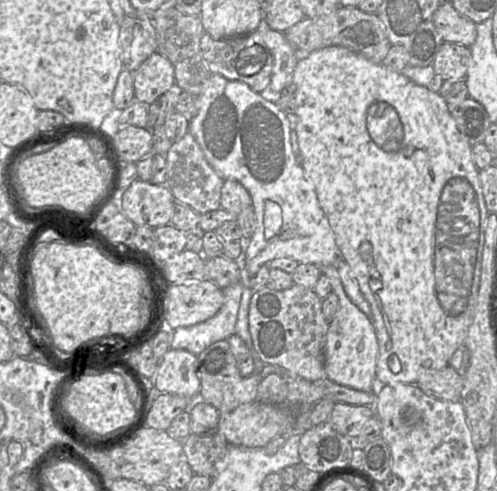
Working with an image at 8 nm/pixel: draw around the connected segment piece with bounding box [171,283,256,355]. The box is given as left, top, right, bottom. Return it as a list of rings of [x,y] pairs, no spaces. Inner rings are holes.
[[[235,283],[224,288],[224,302],[218,313],[202,323],[175,329],[173,331],[171,349],[185,350],[194,355],[199,355],[213,343],[227,340],[231,335],[236,333],[246,343],[248,348],[252,350],[248,314],[251,298],[255,292],[256,291],[244,287],[241,283]]]

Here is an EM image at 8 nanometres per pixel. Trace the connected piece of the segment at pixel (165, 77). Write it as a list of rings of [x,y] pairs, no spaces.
[[[158,52],[133,71],[136,101],[150,105],[175,85],[173,65]]]

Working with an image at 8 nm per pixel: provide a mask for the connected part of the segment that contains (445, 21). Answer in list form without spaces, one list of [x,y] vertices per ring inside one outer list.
[[[451,2],[440,4],[433,22],[444,42],[470,47],[476,39],[477,24],[459,14]]]

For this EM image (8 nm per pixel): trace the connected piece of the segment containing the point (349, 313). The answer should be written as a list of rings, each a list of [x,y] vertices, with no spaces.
[[[323,275],[329,279],[332,293],[339,299],[338,310],[328,324],[324,345],[326,378],[342,386],[376,394],[379,388],[376,380],[379,345],[372,321],[350,301],[339,277]]]

